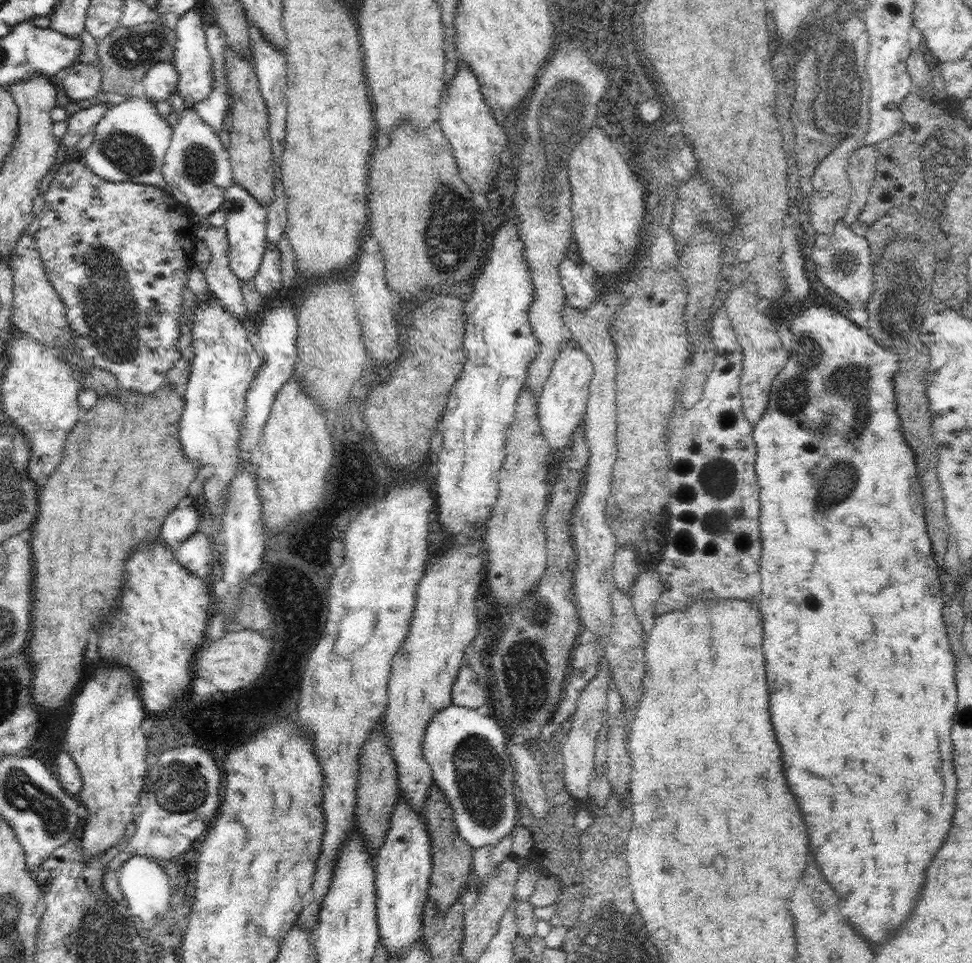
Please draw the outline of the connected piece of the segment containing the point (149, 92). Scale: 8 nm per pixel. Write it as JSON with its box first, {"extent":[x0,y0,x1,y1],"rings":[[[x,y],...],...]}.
{"extent":[143,62,178,105],"rings":[[[162,62],[150,67],[143,79],[146,96],[156,105],[157,100],[169,100],[177,89],[178,76],[173,63]]]}

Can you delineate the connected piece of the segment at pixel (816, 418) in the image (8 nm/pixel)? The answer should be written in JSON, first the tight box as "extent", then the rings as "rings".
{"extent":[753,300,956,946],"rings":[[[810,300],[798,308],[790,310],[792,316],[788,320],[788,327],[792,333],[790,340],[790,357],[774,377],[770,391],[770,400],[766,410],[762,413],[760,420],[753,426],[753,439],[756,443],[757,455],[755,460],[755,473],[758,484],[760,485],[759,501],[759,527],[761,530],[762,546],[762,564],[760,564],[760,574],[762,574],[762,600],[760,600],[760,610],[762,610],[762,620],[764,620],[764,656],[766,656],[766,676],[768,676],[768,690],[770,690],[770,714],[772,714],[772,724],[774,732],[778,736],[778,742],[784,752],[784,770],[786,776],[790,778],[788,784],[802,808],[808,834],[810,834],[810,846],[812,852],[822,868],[822,874],[828,878],[828,882],[834,886],[834,890],[842,896],[842,912],[852,918],[856,928],[872,942],[872,946],[880,944],[892,930],[896,930],[912,912],[916,906],[916,898],[920,894],[920,886],[924,882],[924,872],[928,864],[932,862],[932,856],[936,850],[942,846],[952,818],[954,818],[954,802],[956,802],[956,774],[954,774],[954,764],[952,764],[952,740],[950,740],[950,728],[952,728],[952,716],[956,712],[956,682],[954,682],[954,654],[946,636],[946,626],[942,618],[942,584],[938,580],[938,564],[934,560],[934,550],[926,532],[926,520],[924,520],[924,495],[922,494],[922,485],[920,478],[916,474],[916,457],[910,445],[906,443],[906,437],[902,433],[902,423],[900,415],[896,412],[896,397],[894,394],[894,373],[897,372],[897,356],[894,349],[884,347],[882,343],[876,342],[876,339],[865,328],[856,325],[850,318],[834,311],[834,308],[828,306],[814,306]]]}

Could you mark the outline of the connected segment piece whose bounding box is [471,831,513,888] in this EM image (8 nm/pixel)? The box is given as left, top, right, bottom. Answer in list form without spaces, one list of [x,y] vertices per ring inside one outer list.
[[[510,831],[503,840],[497,844],[473,849],[472,872],[478,875],[478,885],[482,887],[488,881],[488,875],[496,870],[496,866],[502,864],[506,857],[513,854],[513,831]]]

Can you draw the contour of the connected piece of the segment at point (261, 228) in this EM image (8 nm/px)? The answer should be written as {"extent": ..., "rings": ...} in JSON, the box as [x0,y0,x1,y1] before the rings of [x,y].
{"extent":[219,182,267,284],"rings":[[[233,182],[226,189],[219,209],[226,215],[225,228],[229,242],[228,263],[230,263],[230,269],[238,276],[240,284],[250,279],[254,280],[262,257],[264,257],[264,251],[266,251],[267,215],[265,208],[258,203],[258,199],[252,198],[246,188]]]}

